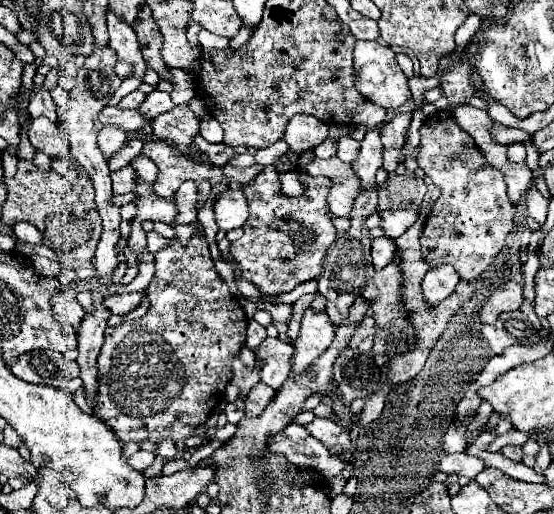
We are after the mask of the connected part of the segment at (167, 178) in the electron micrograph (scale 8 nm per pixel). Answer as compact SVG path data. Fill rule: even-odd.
M149 140L143 146L143 154L149 156L159 170L153 184L155 196L173 198L185 180L193 180L197 184L209 180L211 186L231 184L231 180L225 178L223 168L197 162L189 152L181 152L179 148L173 148L161 140Z

